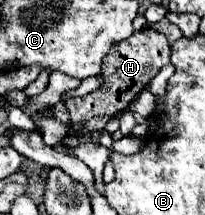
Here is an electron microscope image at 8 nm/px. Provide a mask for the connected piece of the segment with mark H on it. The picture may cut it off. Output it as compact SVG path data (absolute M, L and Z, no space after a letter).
M154 28L136 30L130 38L114 44L110 48L110 52L106 54L106 58L102 62L102 76L104 76L102 90L96 90L88 96L72 98L66 102L70 120L84 122L84 120L104 116L104 114L108 118L114 118L116 114L120 114L122 110L126 110L130 106L130 102L142 92L142 88L146 88L150 84L150 80L160 72L160 68L168 62L170 62L170 46L168 46L166 36Z

